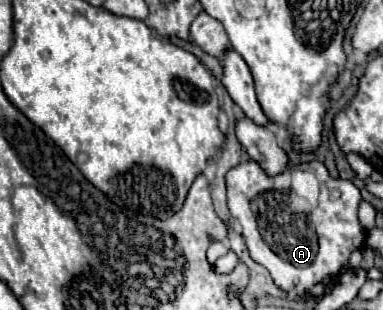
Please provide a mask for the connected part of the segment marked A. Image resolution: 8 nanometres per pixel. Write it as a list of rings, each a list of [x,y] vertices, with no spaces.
[[[249,160],[225,174],[227,204],[231,216],[241,226],[251,258],[271,272],[279,288],[285,292],[297,290],[297,294],[305,294],[313,284],[337,274],[347,264],[349,254],[365,246],[365,230],[357,218],[357,206],[361,202],[359,188],[351,180],[331,178],[327,168],[317,160],[309,162],[309,170],[319,178],[319,200],[305,228],[287,226],[281,218],[281,192],[289,192],[291,188],[289,170],[269,176],[255,160]]]

